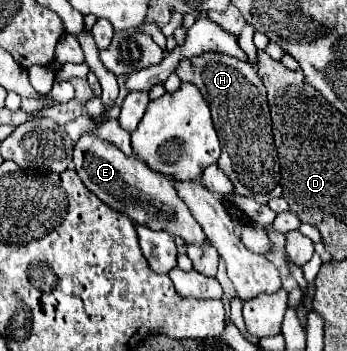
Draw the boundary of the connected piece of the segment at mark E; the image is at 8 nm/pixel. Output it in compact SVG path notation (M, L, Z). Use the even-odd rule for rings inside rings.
M86 132L74 144L74 166L80 180L92 194L120 214L126 214L134 224L150 230L164 230L172 236L184 238L188 244L202 244L206 240L200 224L178 198L174 184L164 174L150 170L136 154L126 156L116 146L110 146L110 142L102 142L96 134Z

